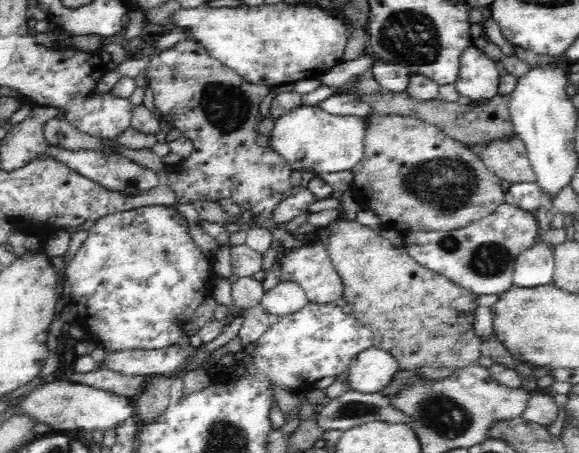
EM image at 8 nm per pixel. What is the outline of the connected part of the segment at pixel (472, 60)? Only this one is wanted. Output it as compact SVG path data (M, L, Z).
M471 43L468 50L461 54L459 79L455 85L462 101L491 102L500 93L496 61Z

